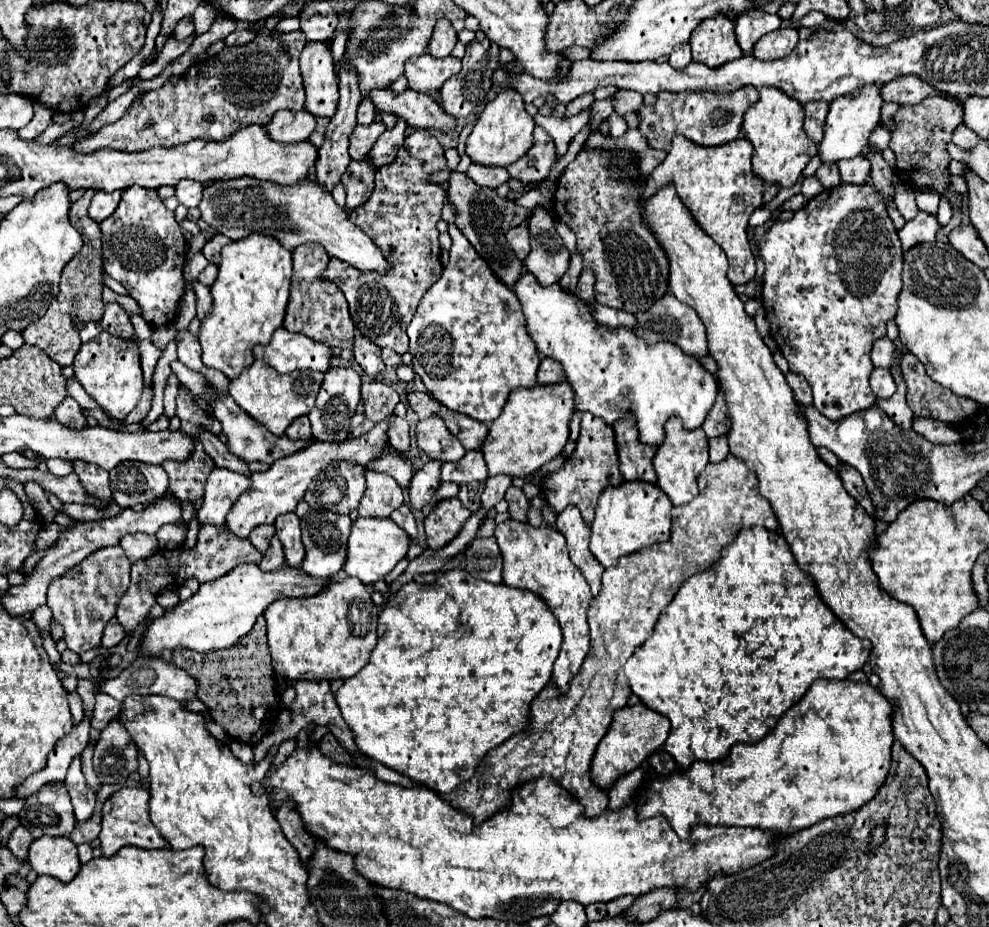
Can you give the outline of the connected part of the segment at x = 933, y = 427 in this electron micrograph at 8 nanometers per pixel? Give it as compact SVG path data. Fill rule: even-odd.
M913 416L913 430L935 444L953 444L953 442L961 440L961 434L953 426L933 420L933 418Z

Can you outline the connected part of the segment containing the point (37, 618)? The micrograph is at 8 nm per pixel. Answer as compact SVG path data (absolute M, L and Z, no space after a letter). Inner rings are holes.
M43 604L41 608L37 608L31 620L37 624L37 628L41 628L41 630L49 632L49 626L51 626L51 612L49 612L49 606L47 606L47 604Z

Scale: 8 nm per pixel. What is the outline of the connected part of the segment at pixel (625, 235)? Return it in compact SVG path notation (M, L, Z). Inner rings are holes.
M601 148L579 152L557 184L555 212L563 208L559 220L575 232L583 264L595 272L595 300L603 306L637 314L669 292L669 260L649 226L641 222L635 174L629 190L627 184L611 174L613 160L609 158L613 158L613 152Z

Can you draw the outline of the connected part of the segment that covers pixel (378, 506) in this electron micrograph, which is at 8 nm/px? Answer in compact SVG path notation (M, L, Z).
M367 470L367 490L359 502L361 516L389 518L389 514L397 510L403 500L403 490L391 476Z

